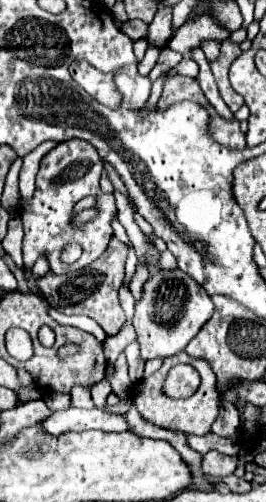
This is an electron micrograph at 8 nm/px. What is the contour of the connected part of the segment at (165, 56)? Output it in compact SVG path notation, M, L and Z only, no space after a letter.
M168 46L163 47L156 65L148 74L148 78L154 82L159 76L174 68L181 59L180 53L171 50Z

